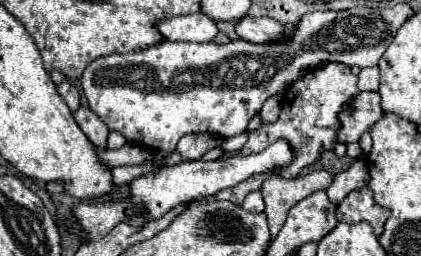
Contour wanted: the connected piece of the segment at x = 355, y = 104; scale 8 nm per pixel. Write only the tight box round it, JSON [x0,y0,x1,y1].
[336,92,386,144]

